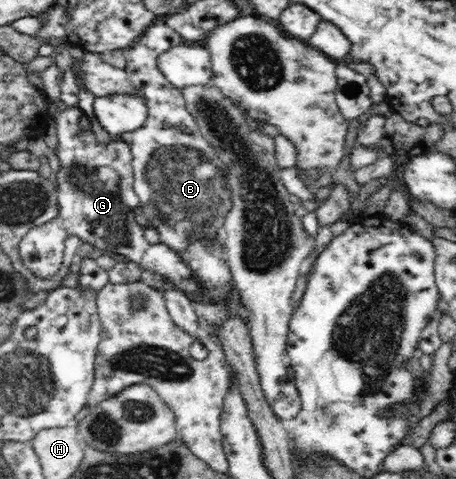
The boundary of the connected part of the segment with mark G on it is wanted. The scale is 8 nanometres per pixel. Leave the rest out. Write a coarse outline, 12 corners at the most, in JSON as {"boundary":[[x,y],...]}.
{"boundary":[[93,117],[52,118],[61,214],[26,233],[22,263],[56,276],[66,238],[122,254],[178,290],[198,285],[136,219],[130,147]]}

